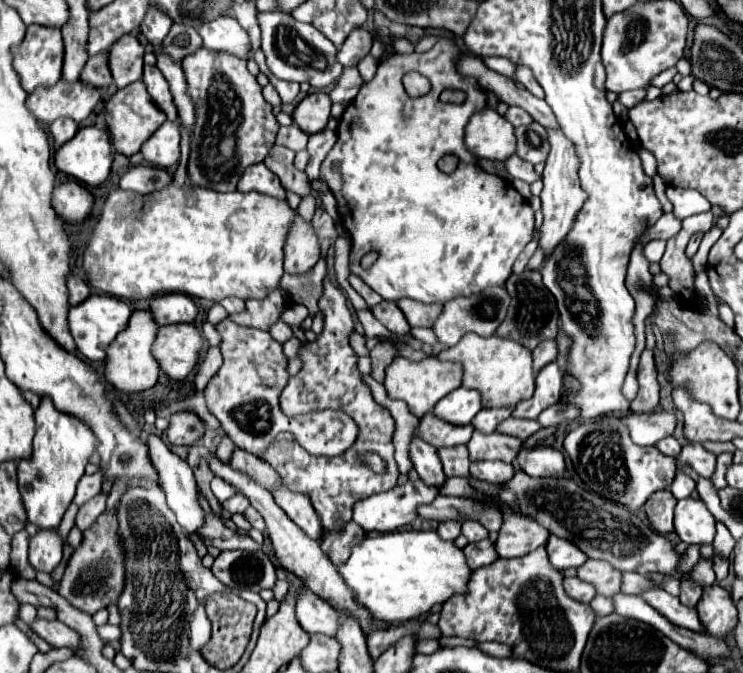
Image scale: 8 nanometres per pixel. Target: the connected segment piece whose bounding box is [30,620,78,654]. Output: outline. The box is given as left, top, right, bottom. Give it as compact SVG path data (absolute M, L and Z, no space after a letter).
M36 620L30 626L52 648L70 648L74 654L78 654L78 632L70 630L60 620L52 620L52 622L48 622L48 620Z

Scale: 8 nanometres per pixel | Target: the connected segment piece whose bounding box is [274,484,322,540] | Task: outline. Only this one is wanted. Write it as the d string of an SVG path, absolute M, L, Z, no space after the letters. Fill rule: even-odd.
M284 484L274 490L274 500L278 502L278 506L288 514L288 518L298 524L306 534L310 534L310 538L318 540L322 538L322 524L318 514L314 512L310 498L298 492L290 492Z

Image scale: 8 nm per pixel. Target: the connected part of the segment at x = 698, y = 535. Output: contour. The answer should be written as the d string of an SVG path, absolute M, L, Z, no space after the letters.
M678 500L674 510L674 530L686 544L712 544L716 534L716 520L702 500Z

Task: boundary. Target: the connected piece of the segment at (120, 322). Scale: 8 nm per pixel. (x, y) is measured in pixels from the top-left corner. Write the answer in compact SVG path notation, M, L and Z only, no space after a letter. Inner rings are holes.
M92 294L90 298L86 298L86 302L72 306L68 314L68 322L70 322L70 332L76 340L78 352L88 360L104 360L110 342L116 338L118 332L122 332L128 326L130 314L132 310L128 308L126 302L122 302L120 298L104 296L104 294Z

